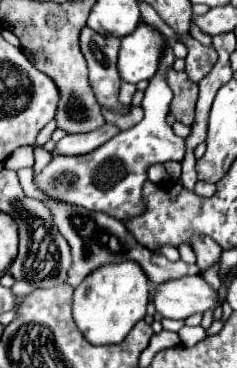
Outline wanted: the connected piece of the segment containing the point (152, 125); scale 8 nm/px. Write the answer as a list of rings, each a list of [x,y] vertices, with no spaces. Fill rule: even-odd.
[[[165,42],[159,68],[155,76],[149,80],[149,86],[141,102],[145,116],[137,126],[119,132],[117,136],[107,140],[101,148],[95,148],[89,154],[83,156],[53,154],[51,162],[33,176],[35,188],[47,200],[75,204],[91,212],[103,212],[121,222],[139,216],[139,212],[145,212],[143,184],[147,182],[149,166],[163,164],[169,160],[183,160],[185,154],[183,138],[175,136],[175,132],[167,124],[169,104],[173,98],[173,92],[167,84],[167,70],[173,66],[173,62],[175,62],[173,48],[169,42]]]

